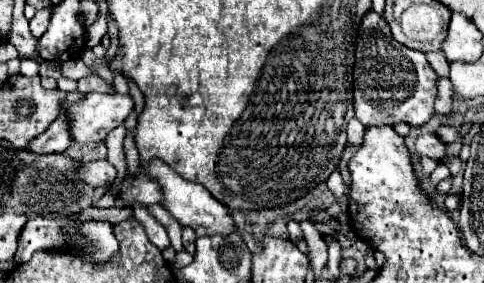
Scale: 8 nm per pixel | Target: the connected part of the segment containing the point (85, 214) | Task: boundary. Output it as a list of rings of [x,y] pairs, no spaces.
[[[88,207],[88,209],[82,209],[78,213],[80,221],[94,219],[94,221],[108,221],[108,223],[114,223],[114,225],[124,221],[124,219],[130,219],[130,217],[132,217],[132,209],[130,207],[108,207],[108,209]]]

